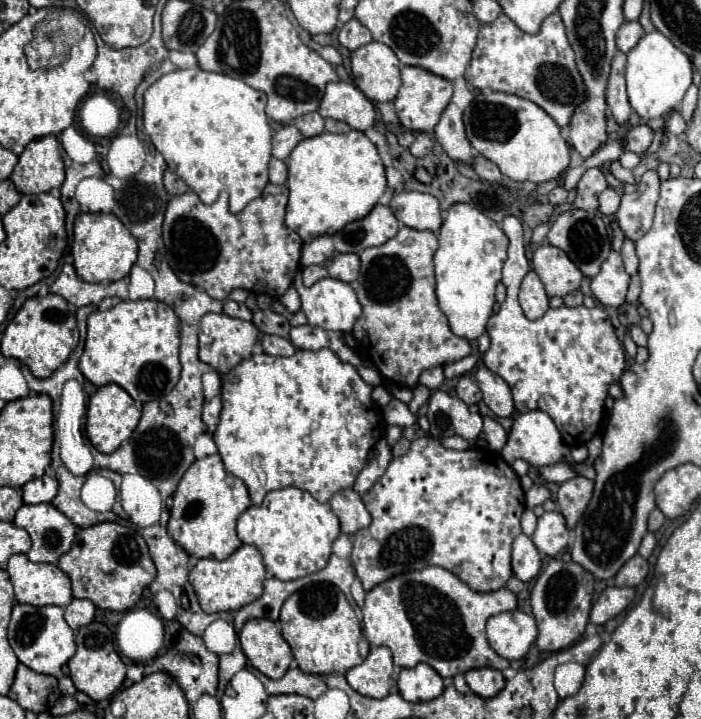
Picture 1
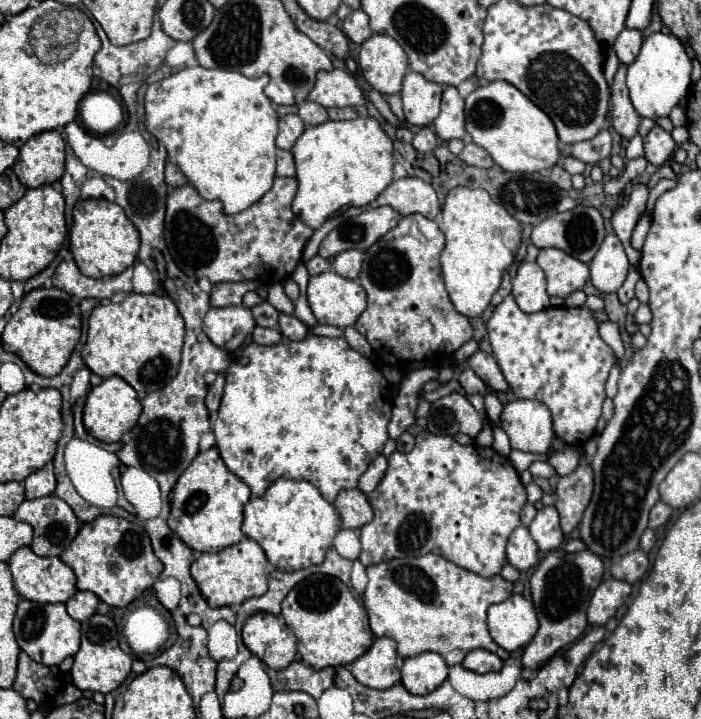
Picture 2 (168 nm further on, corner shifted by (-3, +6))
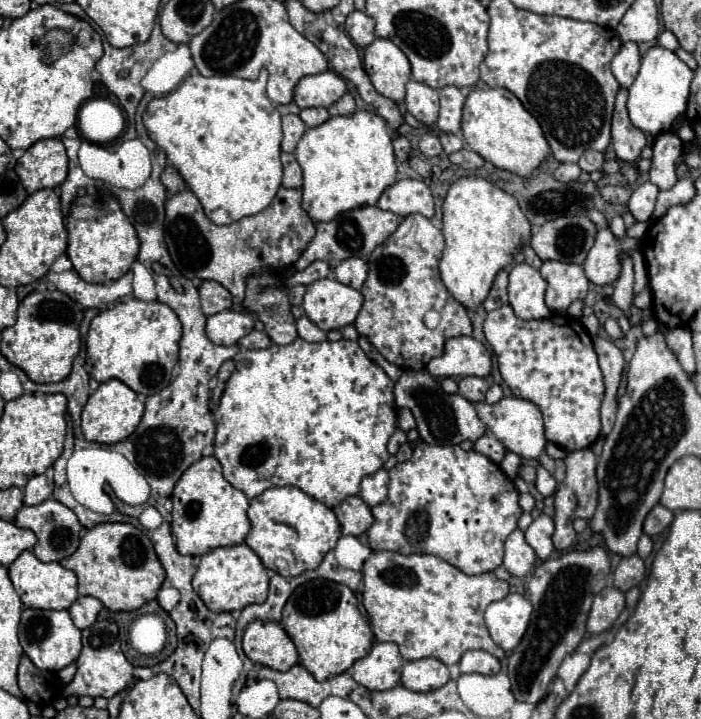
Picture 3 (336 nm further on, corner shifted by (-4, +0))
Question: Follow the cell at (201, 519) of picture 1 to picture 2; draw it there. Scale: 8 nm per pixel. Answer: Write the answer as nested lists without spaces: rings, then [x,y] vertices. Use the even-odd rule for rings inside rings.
[[[212,447],[204,453],[198,453],[196,459],[188,465],[188,469],[180,475],[180,479],[172,491],[172,511],[168,517],[168,525],[192,551],[216,553],[216,551],[222,551],[244,539],[240,527],[242,527],[242,509],[248,503],[248,499],[250,499],[248,485],[226,469],[218,449]]]

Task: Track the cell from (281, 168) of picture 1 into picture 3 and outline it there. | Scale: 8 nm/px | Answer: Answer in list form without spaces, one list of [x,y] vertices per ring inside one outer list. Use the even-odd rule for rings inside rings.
[[[281,153],[281,161],[283,161],[283,187],[301,187],[303,175],[301,175],[301,167],[295,155]]]

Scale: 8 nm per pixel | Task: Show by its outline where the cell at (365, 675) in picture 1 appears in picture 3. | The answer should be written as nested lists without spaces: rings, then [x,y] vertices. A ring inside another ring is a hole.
[[[375,643],[367,657],[353,665],[353,679],[371,691],[385,691],[399,683],[403,657],[395,643]]]

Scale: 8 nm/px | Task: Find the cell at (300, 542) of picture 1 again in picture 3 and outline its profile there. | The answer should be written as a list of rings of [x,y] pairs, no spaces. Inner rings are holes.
[[[271,487],[263,491],[249,501],[247,515],[251,519],[251,531],[245,543],[257,553],[267,569],[283,577],[295,577],[315,569],[341,537],[335,513],[327,505],[311,499],[299,487]]]

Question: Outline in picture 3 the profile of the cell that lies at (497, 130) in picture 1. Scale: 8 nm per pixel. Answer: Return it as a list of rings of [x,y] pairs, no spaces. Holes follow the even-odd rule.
[[[473,89],[463,105],[461,131],[471,151],[483,155],[483,159],[491,161],[495,167],[521,177],[531,175],[549,153],[537,119],[527,113],[521,101],[507,89]]]

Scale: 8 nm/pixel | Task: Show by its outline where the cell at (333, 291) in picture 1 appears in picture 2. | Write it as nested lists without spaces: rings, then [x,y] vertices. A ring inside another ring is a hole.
[[[326,271],[308,281],[308,303],[318,323],[350,327],[366,309],[366,291],[354,279]]]

